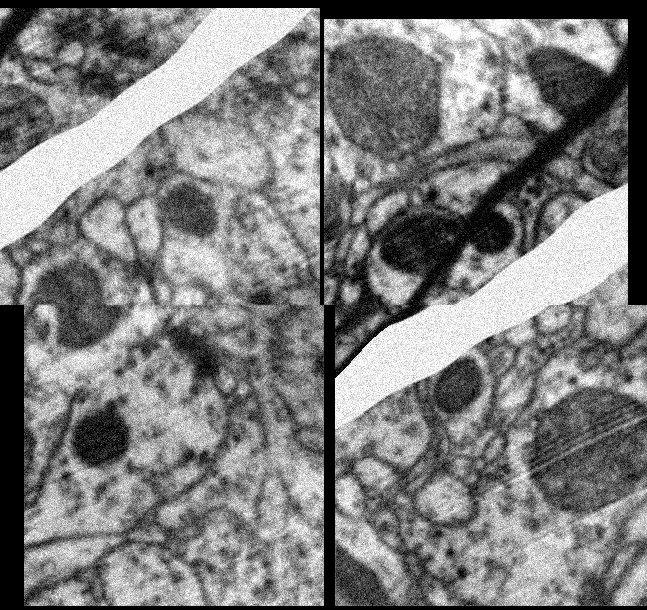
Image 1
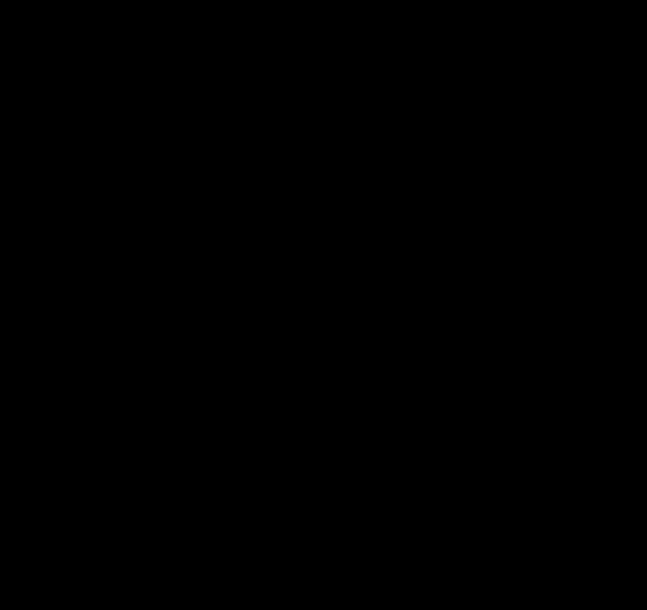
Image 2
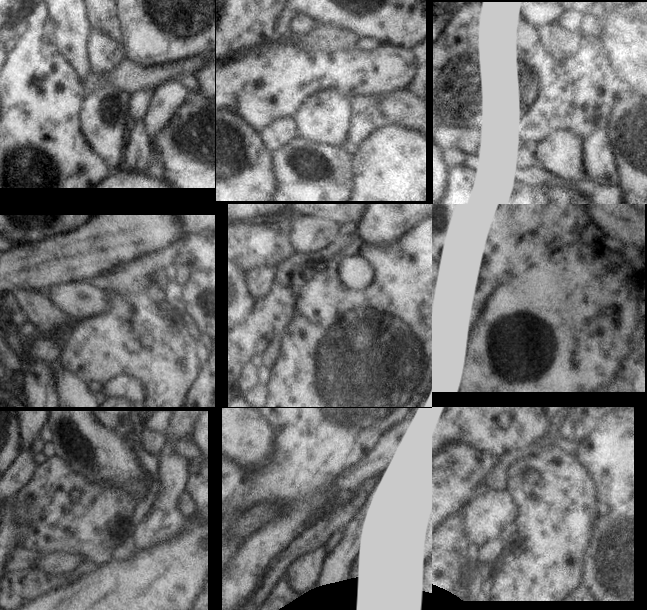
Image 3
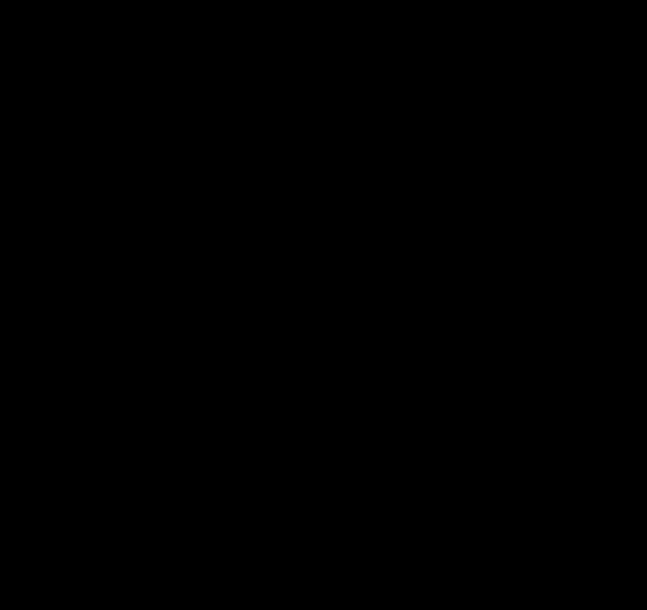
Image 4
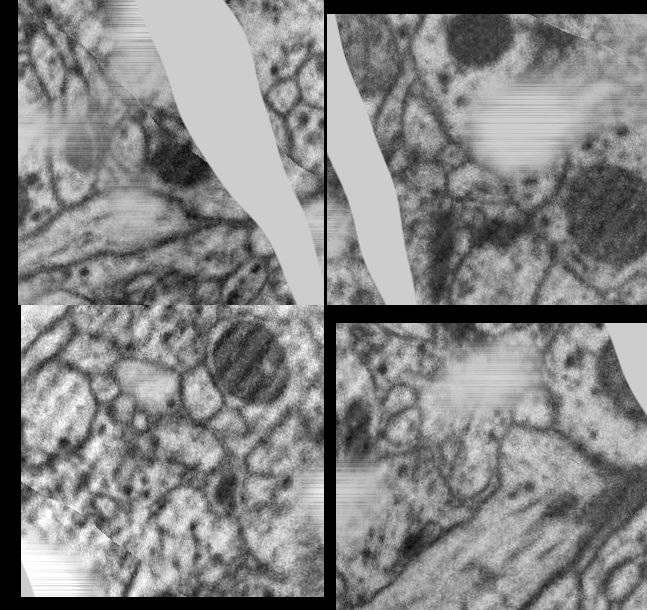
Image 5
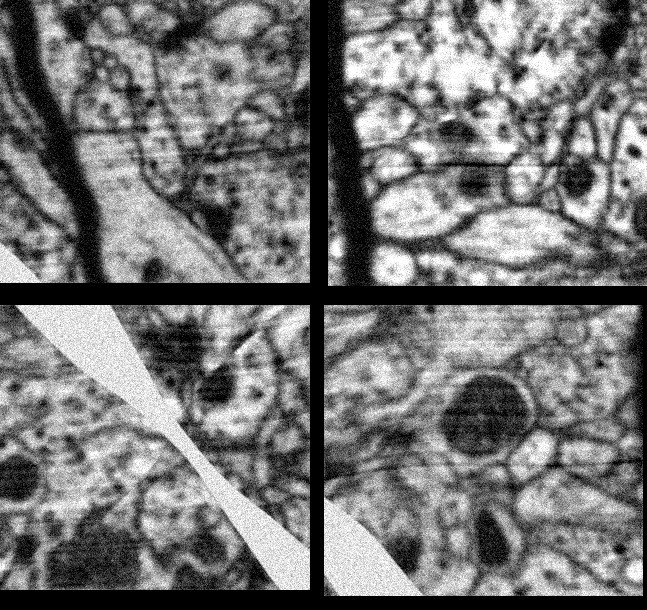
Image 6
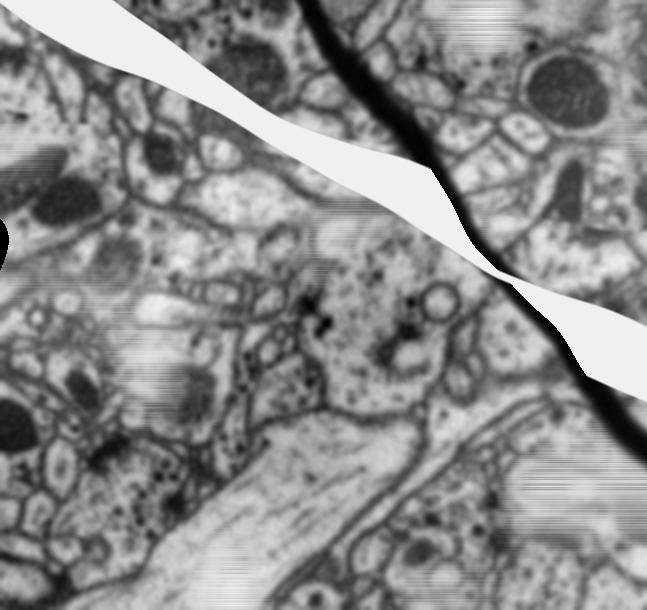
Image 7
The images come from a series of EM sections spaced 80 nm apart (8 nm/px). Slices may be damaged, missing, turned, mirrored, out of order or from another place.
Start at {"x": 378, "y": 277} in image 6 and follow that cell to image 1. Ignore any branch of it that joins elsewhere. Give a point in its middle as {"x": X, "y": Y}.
{"x": 554, "y": 317}

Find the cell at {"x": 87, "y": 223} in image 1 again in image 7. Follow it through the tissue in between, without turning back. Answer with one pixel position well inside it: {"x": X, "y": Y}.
{"x": 459, "y": 132}

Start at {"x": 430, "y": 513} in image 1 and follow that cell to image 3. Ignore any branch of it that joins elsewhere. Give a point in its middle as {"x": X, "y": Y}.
{"x": 240, "y": 433}

